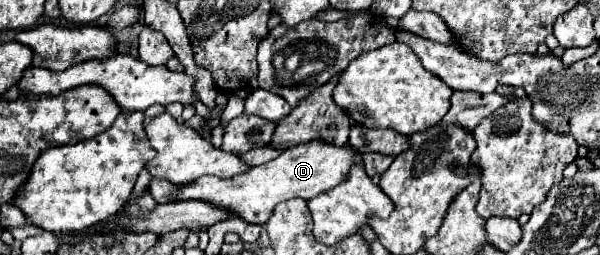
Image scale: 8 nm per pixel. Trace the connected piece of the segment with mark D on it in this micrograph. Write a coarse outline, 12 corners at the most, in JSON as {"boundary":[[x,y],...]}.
{"boundary":[[304,142],[228,180],[204,176],[178,198],[266,224],[278,202],[344,182],[350,144]]}

